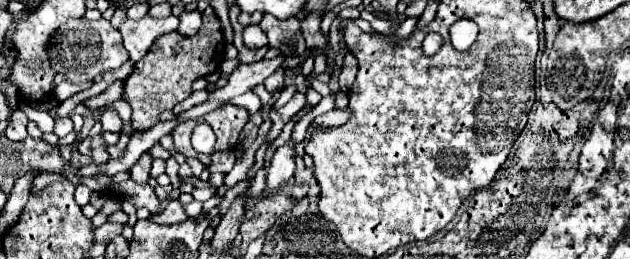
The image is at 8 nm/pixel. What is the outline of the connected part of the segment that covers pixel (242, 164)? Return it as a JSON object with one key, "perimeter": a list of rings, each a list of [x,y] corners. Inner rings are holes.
{"perimeter":[[[270,105],[261,108],[261,115],[264,121],[259,128],[256,140],[244,152],[242,159],[237,160],[233,169],[227,173],[227,177],[224,180],[224,185],[227,185],[229,188],[247,178],[247,172],[255,162],[256,151],[264,142],[265,135],[267,135],[269,129],[271,128],[271,120],[269,119],[269,111],[271,108],[272,107]]]}

